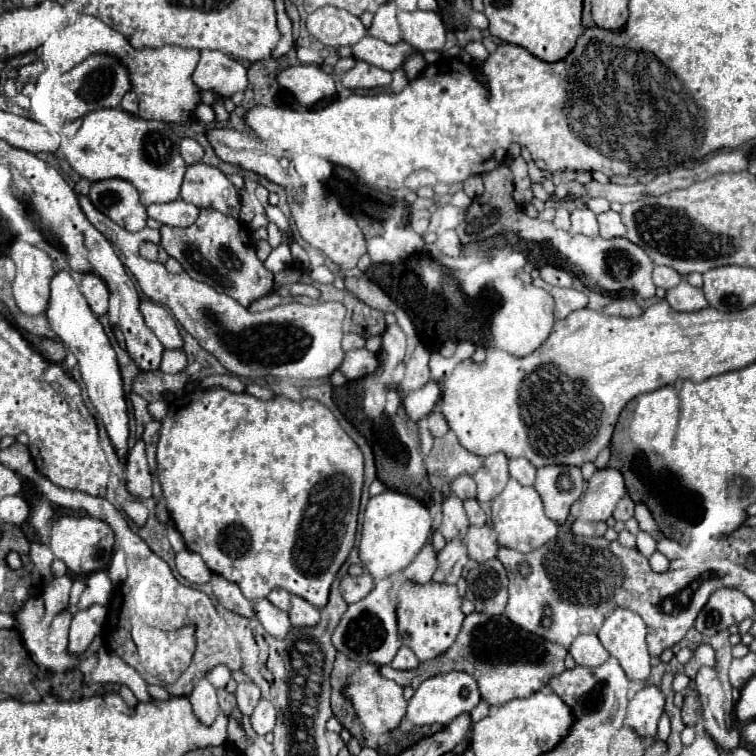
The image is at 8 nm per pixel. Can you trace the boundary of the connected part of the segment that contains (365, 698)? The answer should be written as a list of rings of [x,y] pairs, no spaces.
[[[361,666],[353,678],[351,678],[351,686],[347,688],[347,696],[351,698],[363,726],[369,730],[369,732],[375,732],[375,734],[383,734],[391,728],[396,728],[401,722],[401,718],[405,716],[405,698],[403,698],[403,688],[393,682],[393,680],[385,680],[377,674],[377,668],[375,666]]]

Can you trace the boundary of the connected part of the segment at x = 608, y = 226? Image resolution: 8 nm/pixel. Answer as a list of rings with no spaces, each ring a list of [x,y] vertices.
[[[603,212],[597,216],[599,220],[599,234],[603,238],[615,238],[615,236],[625,236],[625,224],[621,222],[621,214],[619,212]]]

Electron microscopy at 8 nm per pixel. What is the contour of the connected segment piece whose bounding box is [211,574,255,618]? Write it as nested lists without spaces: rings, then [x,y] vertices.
[[[213,576],[211,578],[211,586],[213,586],[213,594],[217,596],[219,604],[239,616],[245,616],[245,618],[253,618],[253,602],[247,600],[241,592],[239,592],[239,586],[237,584],[231,584],[227,582],[225,578],[221,576]]]

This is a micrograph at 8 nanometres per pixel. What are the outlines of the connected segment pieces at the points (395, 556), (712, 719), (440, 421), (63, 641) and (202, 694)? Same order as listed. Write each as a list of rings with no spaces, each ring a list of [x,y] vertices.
[[[387,490],[379,496],[373,496],[367,504],[359,556],[365,568],[373,574],[373,578],[379,580],[403,570],[409,562],[413,562],[413,558],[417,558],[417,554],[427,546],[429,536],[431,536],[429,510],[407,494]]]
[[[701,668],[695,676],[697,690],[701,694],[703,702],[703,718],[697,722],[697,730],[705,730],[715,742],[723,744],[727,740],[729,732],[725,730],[725,714],[723,714],[723,688],[717,678],[717,672],[713,668]]]
[[[433,412],[427,416],[429,420],[429,428],[433,432],[433,436],[445,436],[449,430],[449,422],[445,422],[445,416],[441,412]]]
[[[65,610],[53,618],[49,624],[49,650],[61,652],[67,646],[67,630],[71,624],[71,614]]]
[[[207,678],[199,680],[197,686],[193,688],[193,692],[187,698],[191,702],[195,718],[201,724],[211,726],[215,722],[217,714],[219,714],[219,702],[217,702],[217,692],[215,692],[213,684]]]

